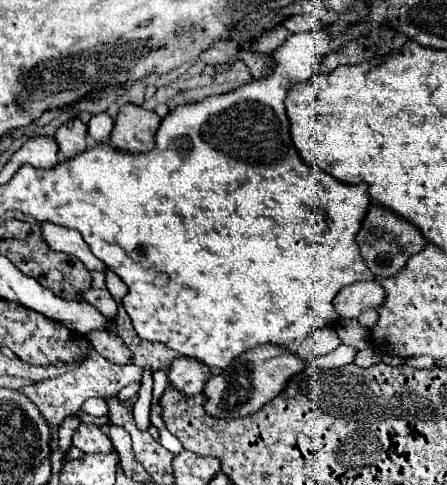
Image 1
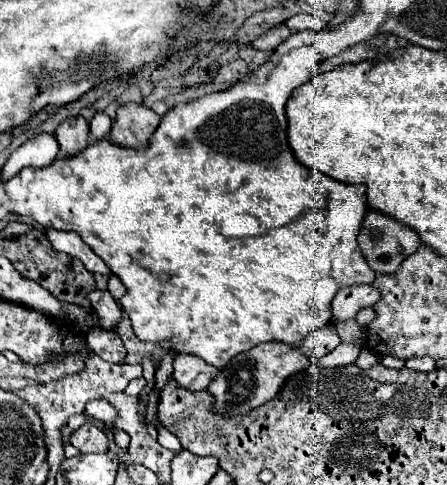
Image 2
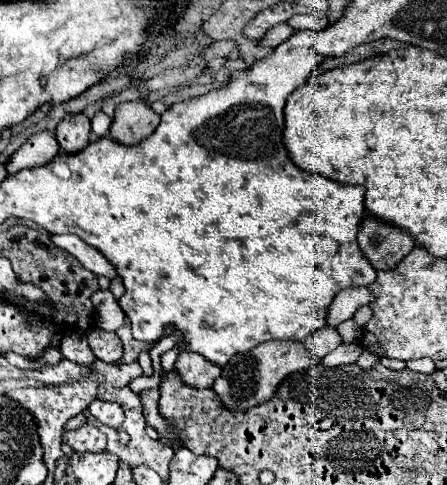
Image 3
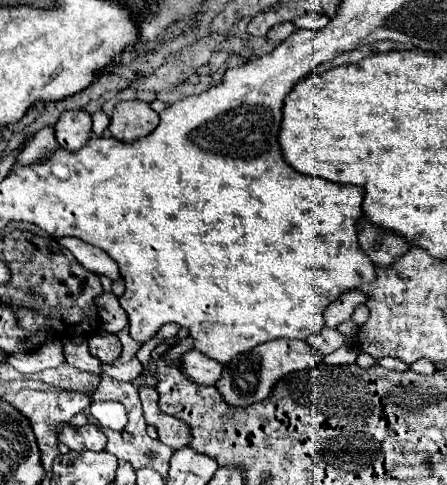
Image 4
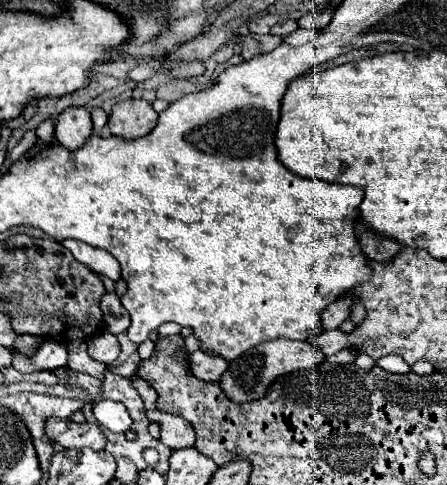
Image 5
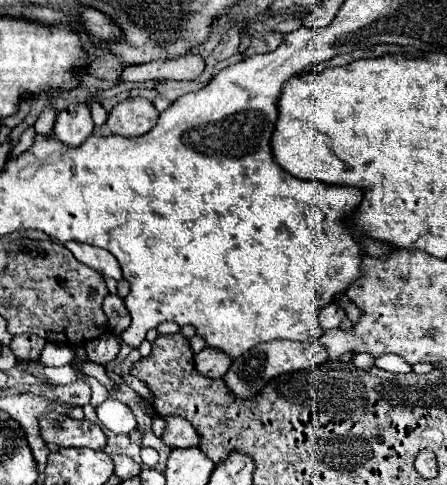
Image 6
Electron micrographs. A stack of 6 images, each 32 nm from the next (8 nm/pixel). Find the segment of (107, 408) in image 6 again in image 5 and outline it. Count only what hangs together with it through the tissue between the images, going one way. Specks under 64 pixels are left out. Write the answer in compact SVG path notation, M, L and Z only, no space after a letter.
M100 400L100 402L92 404L92 412L94 412L98 424L112 432L128 432L130 424L132 424L132 418L122 402Z

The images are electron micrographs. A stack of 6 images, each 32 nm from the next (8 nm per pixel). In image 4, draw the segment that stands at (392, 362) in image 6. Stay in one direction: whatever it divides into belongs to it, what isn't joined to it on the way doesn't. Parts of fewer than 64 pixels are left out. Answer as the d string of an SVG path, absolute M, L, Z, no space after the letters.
M390 356L380 358L380 360L378 360L378 364L380 364L380 366L384 366L384 368L388 368L388 370L398 370L398 372L408 370L408 364L404 364L404 362L402 362L402 360L398 360L398 358L390 358Z

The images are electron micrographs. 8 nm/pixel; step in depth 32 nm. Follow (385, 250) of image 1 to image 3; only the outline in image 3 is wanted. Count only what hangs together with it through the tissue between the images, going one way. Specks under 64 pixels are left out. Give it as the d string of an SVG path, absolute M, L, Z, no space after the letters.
M368 214L358 232L358 244L374 270L394 270L408 256L416 242L402 228Z

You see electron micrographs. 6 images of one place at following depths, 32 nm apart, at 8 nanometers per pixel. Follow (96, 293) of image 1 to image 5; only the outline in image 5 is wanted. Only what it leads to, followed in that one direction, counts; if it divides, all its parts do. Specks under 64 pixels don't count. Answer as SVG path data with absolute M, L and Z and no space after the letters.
M104 294L100 300L100 310L104 316L104 328L112 334L120 334L128 328L130 316L120 304L120 298L116 294Z

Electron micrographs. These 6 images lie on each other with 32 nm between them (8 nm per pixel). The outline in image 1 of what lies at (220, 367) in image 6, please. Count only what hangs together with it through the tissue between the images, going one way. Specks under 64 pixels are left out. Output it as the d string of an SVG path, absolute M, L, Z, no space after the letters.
M178 358L168 370L168 386L178 390L182 396L196 396L202 392L204 380L208 380L210 376L210 368L200 360Z

